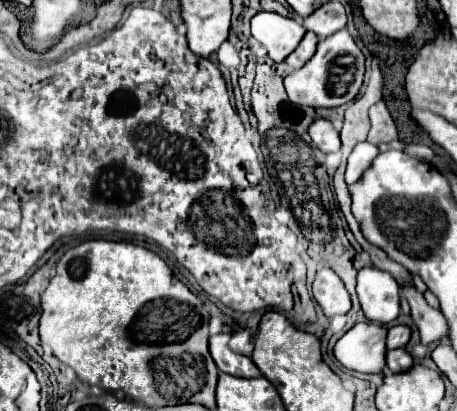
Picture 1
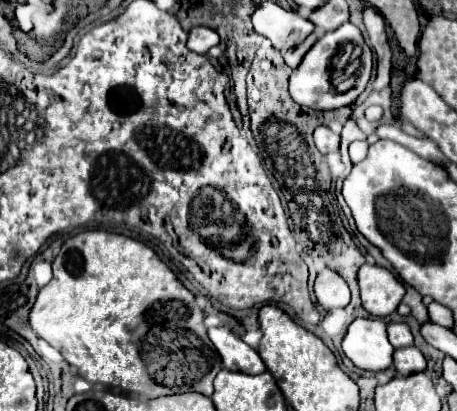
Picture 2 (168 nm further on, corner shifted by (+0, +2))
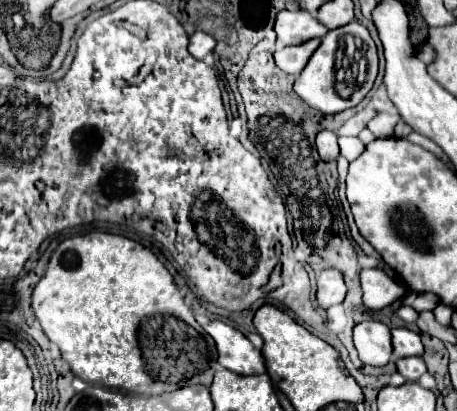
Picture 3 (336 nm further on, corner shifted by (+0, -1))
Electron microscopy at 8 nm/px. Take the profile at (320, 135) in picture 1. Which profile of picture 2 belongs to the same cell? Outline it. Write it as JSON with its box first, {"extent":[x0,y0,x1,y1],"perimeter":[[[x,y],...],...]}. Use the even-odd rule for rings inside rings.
{"extent":[314,126,340,154],"perimeter":[[[318,126],[314,130],[314,142],[316,142],[316,148],[322,152],[322,154],[330,154],[330,152],[338,152],[338,144],[340,144],[340,136],[334,134],[330,128],[326,126]]]}

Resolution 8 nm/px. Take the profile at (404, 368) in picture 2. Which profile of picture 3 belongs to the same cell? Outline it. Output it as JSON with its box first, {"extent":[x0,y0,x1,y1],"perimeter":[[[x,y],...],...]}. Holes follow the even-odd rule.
{"extent":[396,357,426,381],"perimeter":[[[422,357],[396,359],[396,367],[398,367],[398,373],[400,373],[406,381],[418,381],[418,379],[426,373],[426,363],[424,363]]]}

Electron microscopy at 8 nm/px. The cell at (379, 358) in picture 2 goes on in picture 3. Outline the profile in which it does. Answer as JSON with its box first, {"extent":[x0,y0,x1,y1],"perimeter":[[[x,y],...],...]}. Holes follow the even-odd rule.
{"extent":[354,321,392,367],"perimeter":[[[362,321],[354,327],[354,347],[364,365],[384,367],[392,359],[390,327],[380,321]]]}

